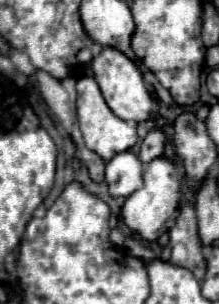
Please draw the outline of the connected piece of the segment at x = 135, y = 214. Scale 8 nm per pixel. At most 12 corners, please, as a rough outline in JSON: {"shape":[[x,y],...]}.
{"shape":[[155,157],[143,187],[121,207],[123,223],[145,241],[175,225],[183,177]]}

